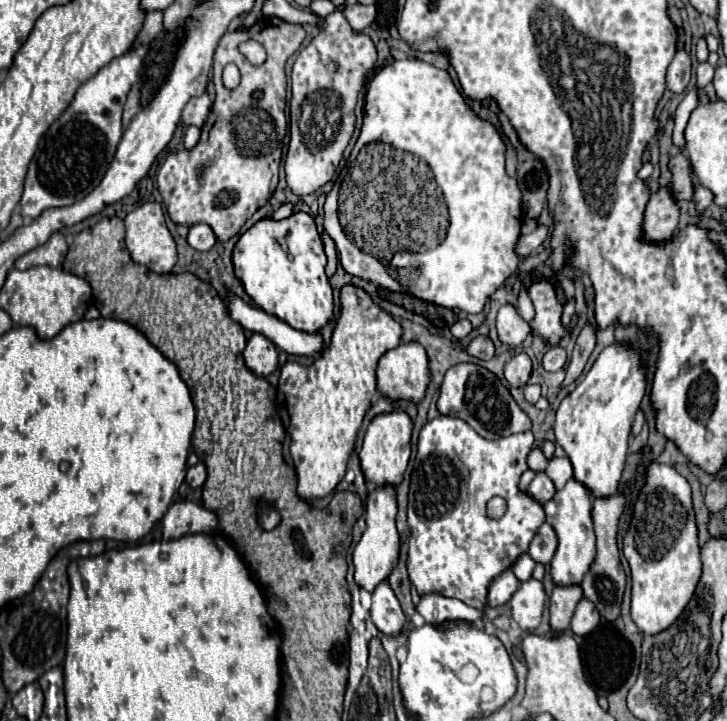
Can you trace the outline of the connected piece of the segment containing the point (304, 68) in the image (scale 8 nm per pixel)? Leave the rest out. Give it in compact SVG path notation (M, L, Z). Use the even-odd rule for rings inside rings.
M342 6L326 18L324 30L298 54L292 68L290 144L284 164L288 186L296 194L312 194L332 178L342 152L352 138L356 124L356 98L374 62L376 48L372 40L366 34L354 32L350 28Z

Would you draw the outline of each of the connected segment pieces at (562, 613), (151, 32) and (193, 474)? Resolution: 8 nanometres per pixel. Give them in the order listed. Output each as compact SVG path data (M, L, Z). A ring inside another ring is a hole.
M556 586L550 596L550 634L558 636L560 632L570 628L572 612L576 610L576 604L582 600L582 588L580 586Z
M150 12L150 14L144 18L142 30L140 30L140 34L136 36L134 46L146 46L162 28L164 28L164 26L162 26L162 12Z
M198 462L196 466L192 466L186 474L186 482L192 486L192 488L200 488L204 482L206 482L206 466L202 462Z

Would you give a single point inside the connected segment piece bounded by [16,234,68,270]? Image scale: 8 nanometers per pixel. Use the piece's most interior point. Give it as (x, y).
(52, 253)

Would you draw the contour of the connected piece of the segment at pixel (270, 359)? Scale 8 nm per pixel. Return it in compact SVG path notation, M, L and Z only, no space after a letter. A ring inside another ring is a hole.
M252 334L242 354L244 354L246 366L256 376L268 376L278 368L278 350L272 344L272 340L268 340L266 336Z

